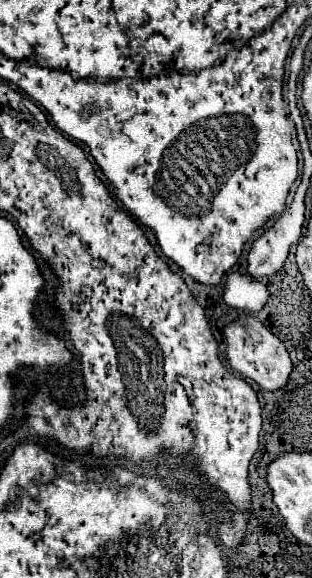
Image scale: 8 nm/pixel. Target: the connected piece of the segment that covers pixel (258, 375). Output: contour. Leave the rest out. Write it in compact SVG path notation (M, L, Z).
M239 314L237 320L223 326L223 340L225 340L225 358L233 370L251 378L265 390L279 390L287 384L289 372L293 368L289 352L285 344L273 336L263 322L259 322L253 314Z

